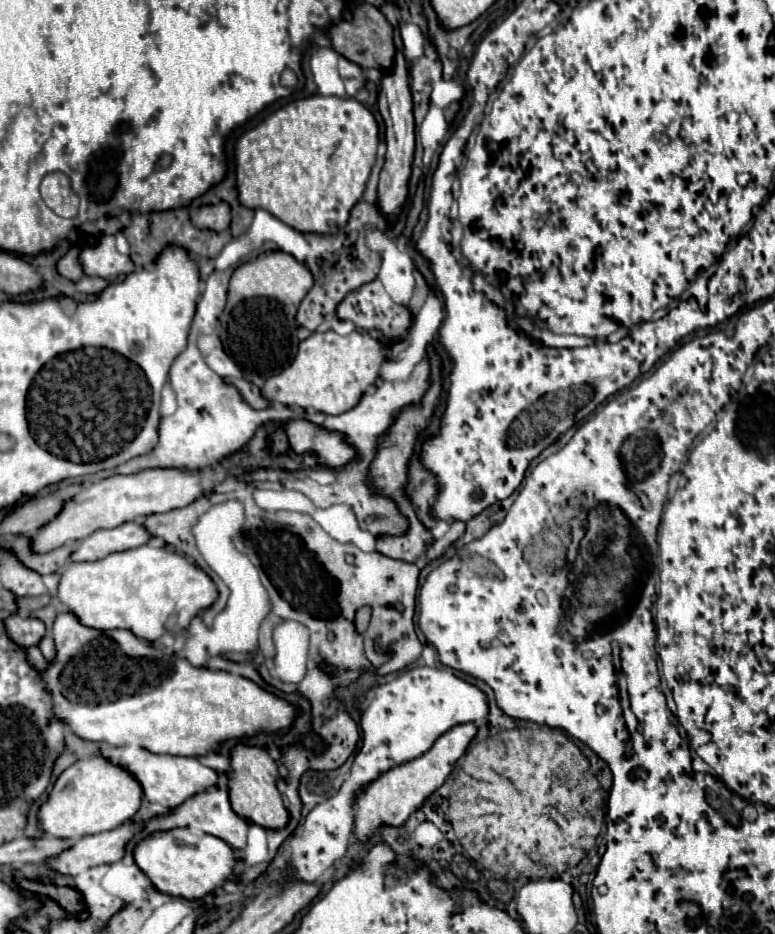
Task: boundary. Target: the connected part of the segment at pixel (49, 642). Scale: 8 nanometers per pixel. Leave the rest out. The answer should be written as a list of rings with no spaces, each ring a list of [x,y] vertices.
[[[45,636],[45,638],[41,640],[39,648],[41,648],[41,652],[43,652],[45,660],[47,660],[47,666],[51,666],[51,662],[55,660],[55,642],[53,642],[53,638],[51,638],[51,636]]]

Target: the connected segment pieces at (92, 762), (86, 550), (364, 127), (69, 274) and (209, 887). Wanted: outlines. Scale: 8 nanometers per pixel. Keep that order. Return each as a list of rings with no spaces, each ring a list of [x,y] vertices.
[[[95,754],[75,762],[57,778],[47,804],[43,804],[39,810],[39,818],[43,830],[49,836],[79,840],[89,834],[113,830],[119,824],[131,820],[139,810],[141,800],[143,788],[137,778],[119,764]]]
[[[125,522],[113,530],[97,530],[71,554],[73,562],[95,562],[109,554],[139,548],[151,540],[147,528],[139,522]]]
[[[315,94],[279,108],[259,126],[247,130],[235,144],[239,202],[247,208],[263,208],[303,234],[337,234],[349,220],[349,212],[361,200],[377,158],[379,124],[355,98]]]
[[[71,248],[57,264],[57,270],[61,276],[69,278],[69,280],[79,280],[85,276],[83,272],[83,266],[79,262],[79,254],[81,254],[81,248]]]
[[[171,830],[169,834],[155,834],[145,838],[137,848],[135,848],[135,862],[137,866],[151,878],[155,888],[159,892],[179,896],[185,900],[201,900],[207,894],[213,894],[215,890],[221,890],[227,880],[235,878],[235,850],[223,842],[221,838],[205,836],[205,834],[193,834],[193,830]]]

